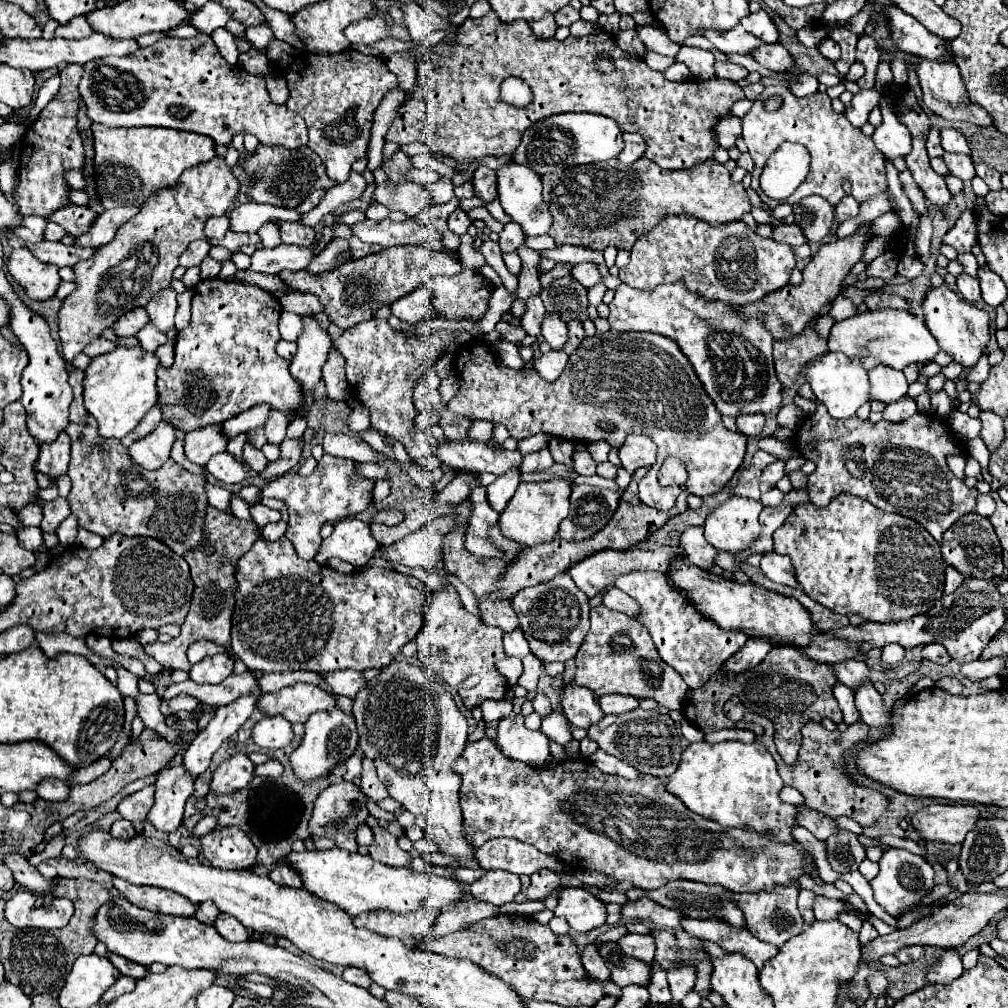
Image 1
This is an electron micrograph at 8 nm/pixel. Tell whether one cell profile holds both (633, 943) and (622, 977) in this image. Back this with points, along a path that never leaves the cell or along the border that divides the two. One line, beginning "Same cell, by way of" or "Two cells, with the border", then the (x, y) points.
Two cells, with the border (617, 942), (618, 946), (620, 946), (620, 948), (628, 956), (633, 956), (638, 960), (643, 960), (644, 962), (651, 963)

